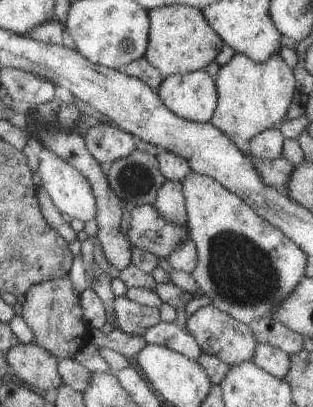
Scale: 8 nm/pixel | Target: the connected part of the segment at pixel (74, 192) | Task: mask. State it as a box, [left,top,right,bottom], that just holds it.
[36,148,95,222]

